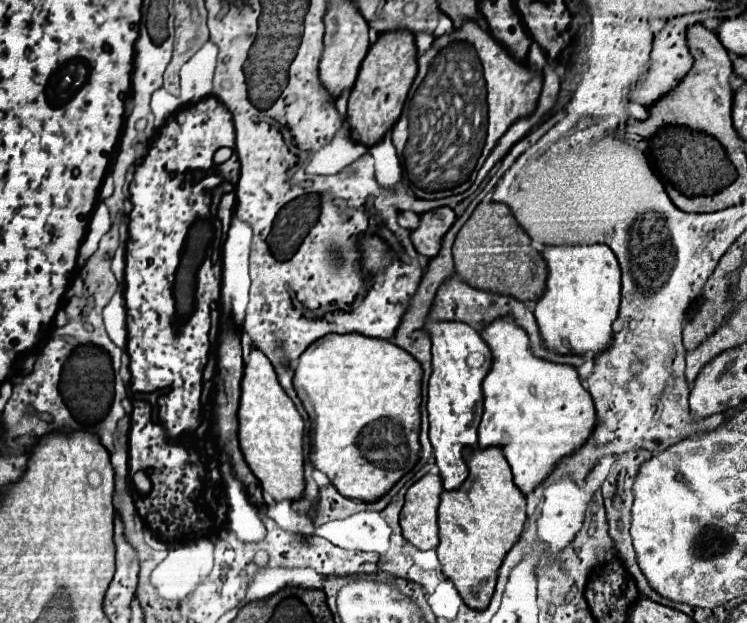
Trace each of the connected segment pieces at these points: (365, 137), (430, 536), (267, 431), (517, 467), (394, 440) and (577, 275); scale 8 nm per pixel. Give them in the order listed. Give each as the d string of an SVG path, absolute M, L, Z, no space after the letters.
M408 30L380 34L362 62L358 80L348 100L348 126L354 142L372 148L372 144L380 142L380 138L384 138L386 132L392 130L392 126L398 122L402 114L416 72L418 66L416 66L414 36Z
M426 474L406 492L406 502L400 512L402 536L418 550L432 550L438 546L438 504L442 494L442 480Z
M256 348L248 354L244 368L238 422L242 454L252 474L260 480L262 490L278 502L300 500L304 496L304 420L288 394L284 394L270 360Z
M500 318L492 322L492 326L486 326L480 332L480 336L492 348L494 362L492 370L488 372L482 384L484 416L478 428L478 444L482 448L492 448L492 446L502 448L512 468L514 484L520 488L524 496L528 496L550 476L550 472L562 458L572 456L584 444L584 438L592 434L592 426L596 426L596 408L590 394L582 388L576 368L568 364L552 364L532 356L528 334L522 328L518 328L512 322L512 318Z
M328 334L316 340L298 358L294 388L313 423L314 444L310 460L316 470L324 472L346 498L376 502L418 462L422 366L400 346L388 340L366 338L362 334Z
M606 244L592 246L546 246L542 252L548 264L548 280L544 296L534 306L536 322L540 324L540 334L544 346L556 354L576 354L596 358L608 346L612 346L612 322L618 318L620 310L620 266L614 252Z

